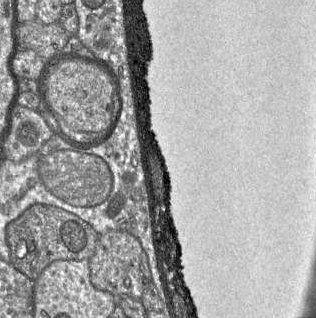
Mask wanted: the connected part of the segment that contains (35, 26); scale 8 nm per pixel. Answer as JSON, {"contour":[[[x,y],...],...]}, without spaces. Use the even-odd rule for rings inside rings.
{"contour":[[[37,19],[21,22],[16,35],[21,49],[34,50],[42,58],[62,51],[70,38],[59,22],[44,24]]]}

